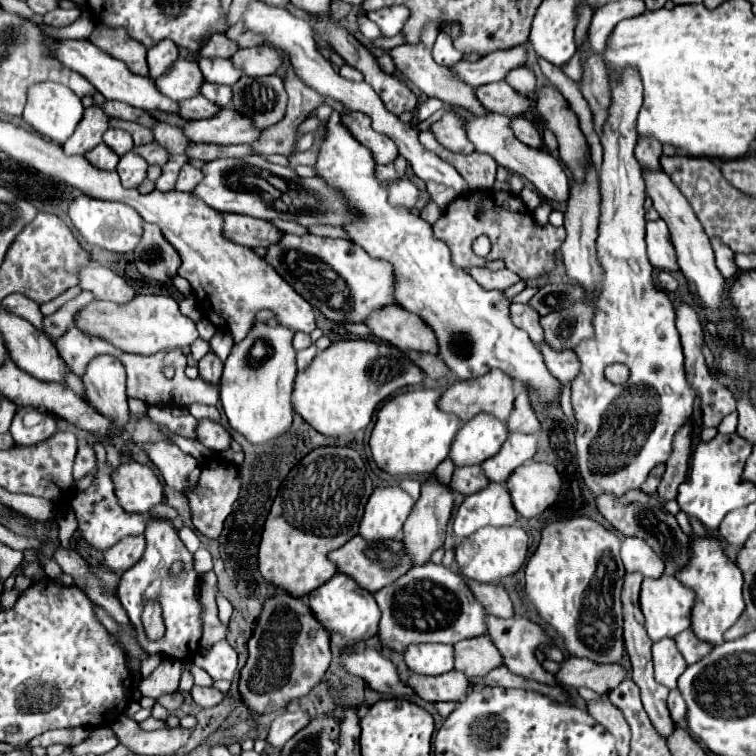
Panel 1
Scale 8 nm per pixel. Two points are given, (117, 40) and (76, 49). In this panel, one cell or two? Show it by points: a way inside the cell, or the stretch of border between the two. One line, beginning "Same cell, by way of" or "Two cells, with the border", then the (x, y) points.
Two cells, with the border (91, 40), (103, 52), (107, 52), (107, 54), (114, 56), (117, 60), (125, 62), (130, 71), (137, 73), (139, 76), (150, 77)

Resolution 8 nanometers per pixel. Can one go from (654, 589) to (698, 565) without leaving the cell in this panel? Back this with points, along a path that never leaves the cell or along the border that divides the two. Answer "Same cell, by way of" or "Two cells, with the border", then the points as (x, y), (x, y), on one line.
Two cells, with the border (676, 577), (685, 586), (687, 586), (687, 588), (692, 588), (696, 592), (695, 605), (693, 606), (692, 611), (691, 629)

